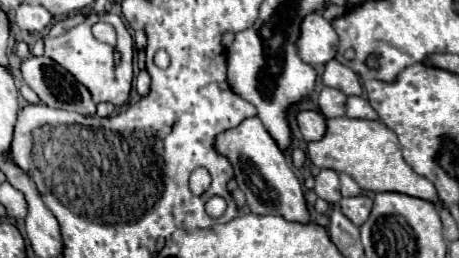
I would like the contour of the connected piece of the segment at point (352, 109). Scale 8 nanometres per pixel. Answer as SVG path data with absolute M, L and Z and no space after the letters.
M349 96L347 98L347 116L349 118L367 118L367 120L379 120L377 112L371 108L371 104L365 98Z

